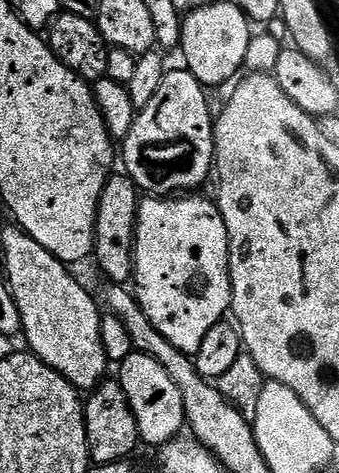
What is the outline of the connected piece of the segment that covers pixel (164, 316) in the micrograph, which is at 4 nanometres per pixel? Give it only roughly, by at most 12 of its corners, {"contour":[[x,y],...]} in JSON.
{"contour":[[202,195],[143,196],[140,307],[187,355],[231,312],[228,227]]}

